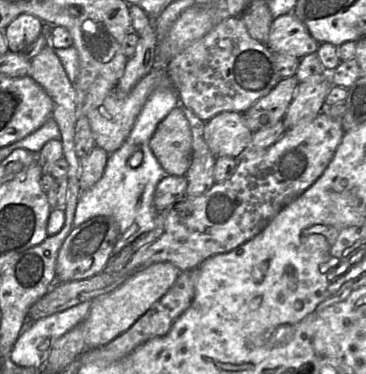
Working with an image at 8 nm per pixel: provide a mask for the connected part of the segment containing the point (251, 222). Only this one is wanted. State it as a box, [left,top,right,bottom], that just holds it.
[28,111,344,324]

